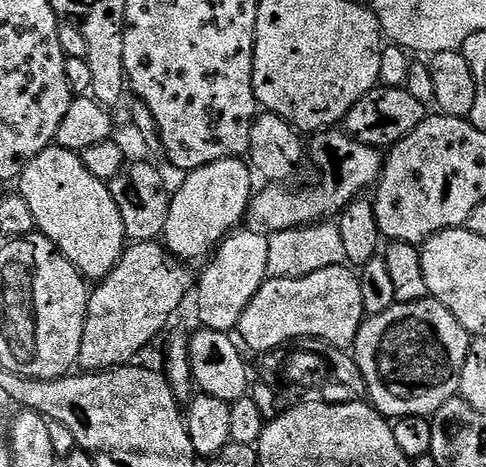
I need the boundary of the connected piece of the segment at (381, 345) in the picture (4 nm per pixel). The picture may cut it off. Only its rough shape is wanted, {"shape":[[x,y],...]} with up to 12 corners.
{"shape":[[431,298],[367,317],[354,355],[385,418],[459,393],[468,331]]}

